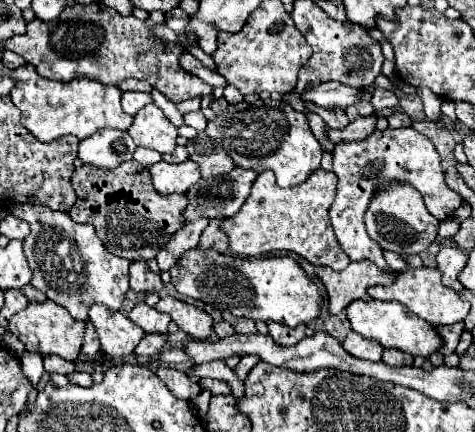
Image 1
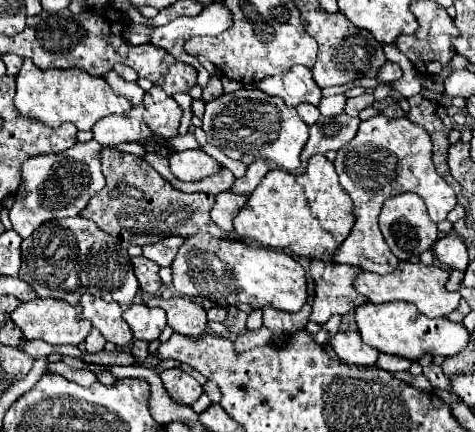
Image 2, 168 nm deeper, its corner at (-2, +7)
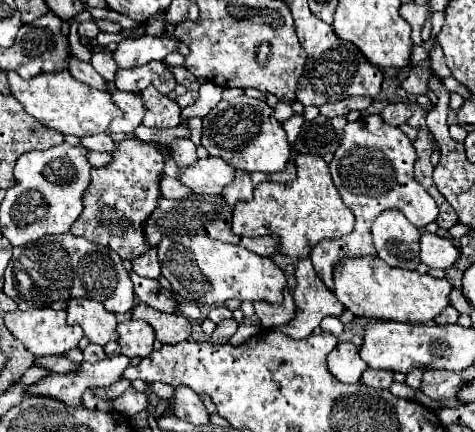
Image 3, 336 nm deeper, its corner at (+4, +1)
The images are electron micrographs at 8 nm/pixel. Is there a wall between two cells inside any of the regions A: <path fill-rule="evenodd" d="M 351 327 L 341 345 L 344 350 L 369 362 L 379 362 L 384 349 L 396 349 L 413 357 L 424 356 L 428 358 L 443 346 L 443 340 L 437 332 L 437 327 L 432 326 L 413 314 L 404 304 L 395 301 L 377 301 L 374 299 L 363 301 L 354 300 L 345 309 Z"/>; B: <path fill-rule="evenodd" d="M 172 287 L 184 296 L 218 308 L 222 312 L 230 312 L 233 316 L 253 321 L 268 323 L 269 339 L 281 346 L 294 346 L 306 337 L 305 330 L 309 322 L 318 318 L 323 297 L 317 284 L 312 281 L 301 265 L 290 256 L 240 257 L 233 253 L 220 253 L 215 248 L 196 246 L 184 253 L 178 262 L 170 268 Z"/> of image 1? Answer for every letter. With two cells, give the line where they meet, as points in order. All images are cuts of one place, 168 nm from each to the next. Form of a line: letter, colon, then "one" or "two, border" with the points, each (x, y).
A: two, border (351, 331), (354, 330), (361, 337), (373, 339), (385, 348)
B: two, border (268, 323), (270, 321), (279, 322), (289, 327), (297, 326), (300, 323), (307, 324)

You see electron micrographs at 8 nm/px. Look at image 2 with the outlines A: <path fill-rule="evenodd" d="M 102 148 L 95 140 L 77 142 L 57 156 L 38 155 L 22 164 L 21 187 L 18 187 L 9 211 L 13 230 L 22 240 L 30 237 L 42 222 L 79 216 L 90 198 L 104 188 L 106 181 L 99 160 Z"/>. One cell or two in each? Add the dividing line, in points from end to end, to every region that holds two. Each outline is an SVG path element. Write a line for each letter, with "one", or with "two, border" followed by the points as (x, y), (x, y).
A: one

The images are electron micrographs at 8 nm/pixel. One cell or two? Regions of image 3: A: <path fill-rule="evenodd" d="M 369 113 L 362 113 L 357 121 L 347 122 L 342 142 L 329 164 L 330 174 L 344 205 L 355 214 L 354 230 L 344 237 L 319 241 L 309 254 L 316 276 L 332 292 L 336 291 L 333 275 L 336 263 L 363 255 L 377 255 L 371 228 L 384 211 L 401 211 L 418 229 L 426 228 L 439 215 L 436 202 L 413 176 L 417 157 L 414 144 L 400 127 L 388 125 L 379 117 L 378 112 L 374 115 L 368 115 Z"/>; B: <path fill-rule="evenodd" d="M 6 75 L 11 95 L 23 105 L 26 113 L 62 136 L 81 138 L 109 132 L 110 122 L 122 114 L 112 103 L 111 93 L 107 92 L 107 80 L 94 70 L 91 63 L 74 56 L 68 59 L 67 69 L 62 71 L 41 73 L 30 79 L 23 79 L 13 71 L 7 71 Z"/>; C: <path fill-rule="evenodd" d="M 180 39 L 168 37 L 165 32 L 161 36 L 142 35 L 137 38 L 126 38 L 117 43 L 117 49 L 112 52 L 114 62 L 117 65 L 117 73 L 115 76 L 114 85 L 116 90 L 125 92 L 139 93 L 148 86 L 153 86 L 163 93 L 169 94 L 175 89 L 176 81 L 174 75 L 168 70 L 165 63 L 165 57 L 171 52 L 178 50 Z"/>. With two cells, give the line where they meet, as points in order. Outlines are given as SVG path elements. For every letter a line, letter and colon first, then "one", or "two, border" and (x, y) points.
A: one
B: two, border (67, 69), (73, 78), (106, 91)
C: two, border (164, 62), (160, 60), (148, 61), (134, 67), (117, 68)

